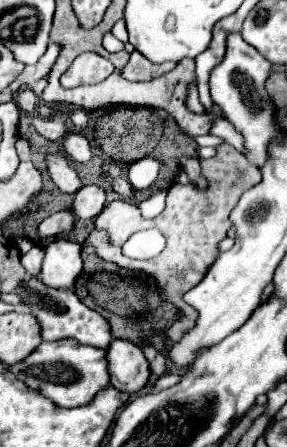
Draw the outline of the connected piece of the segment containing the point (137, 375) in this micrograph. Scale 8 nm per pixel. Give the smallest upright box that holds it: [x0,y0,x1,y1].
[107,340,151,392]

